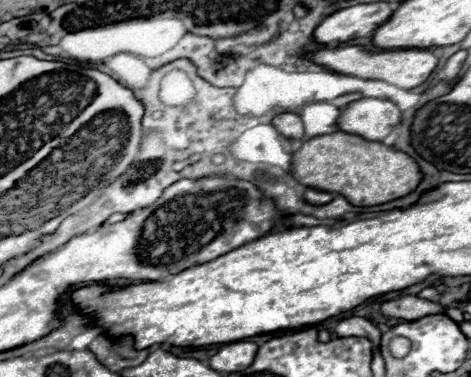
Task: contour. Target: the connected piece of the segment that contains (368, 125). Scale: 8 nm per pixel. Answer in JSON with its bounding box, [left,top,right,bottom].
[338,98,400,142]

